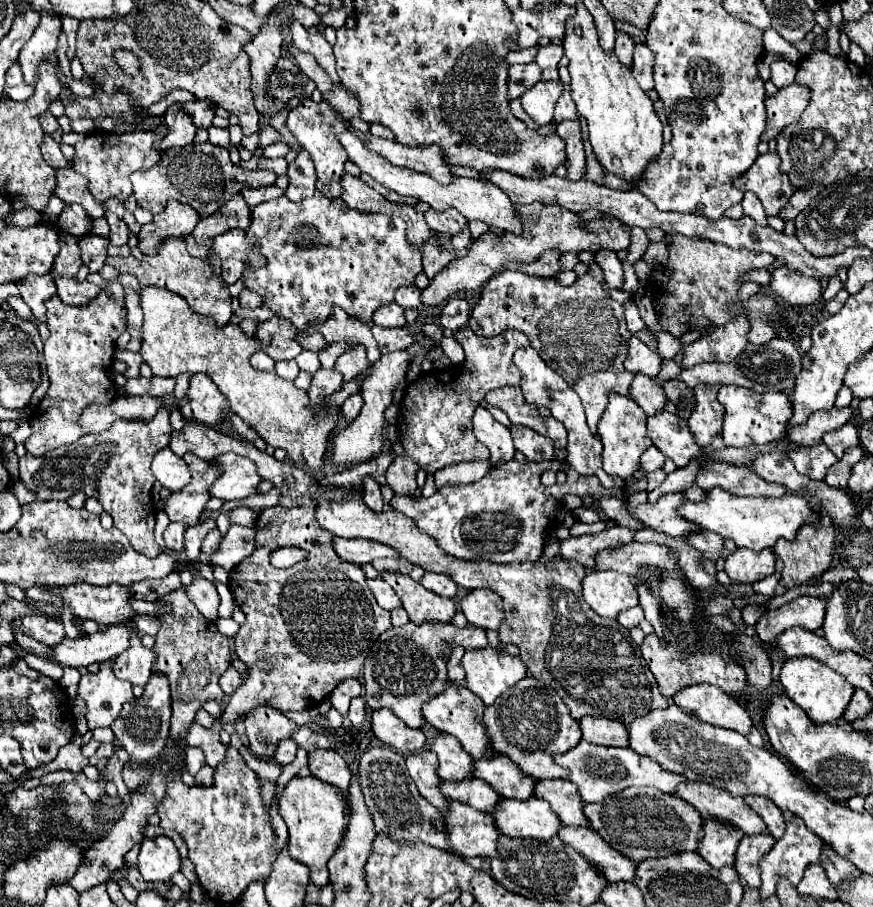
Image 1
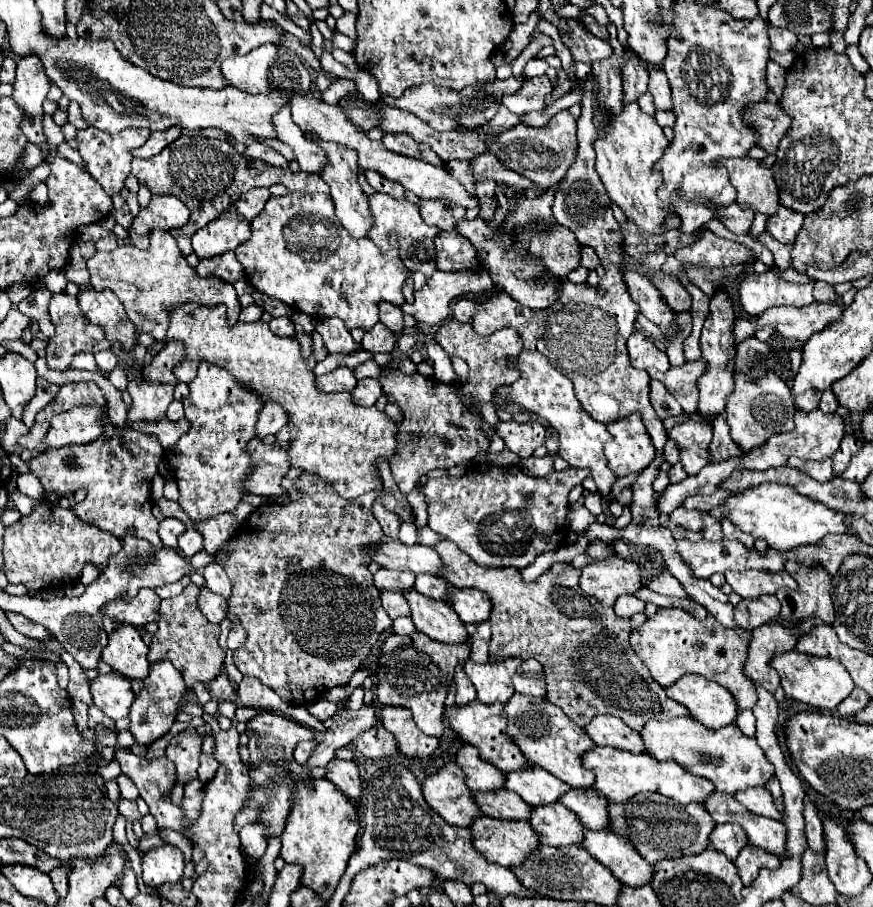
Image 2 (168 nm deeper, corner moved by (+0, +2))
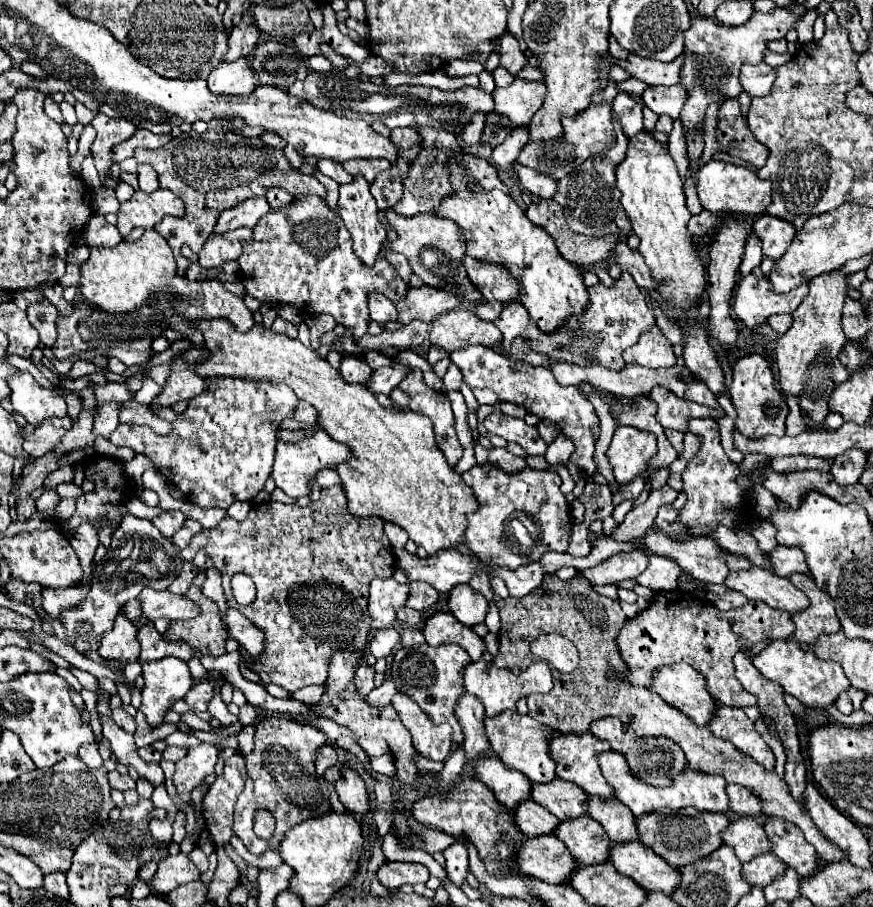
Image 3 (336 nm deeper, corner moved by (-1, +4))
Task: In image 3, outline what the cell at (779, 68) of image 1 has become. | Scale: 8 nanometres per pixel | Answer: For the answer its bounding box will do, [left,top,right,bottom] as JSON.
[741,63,777,97]

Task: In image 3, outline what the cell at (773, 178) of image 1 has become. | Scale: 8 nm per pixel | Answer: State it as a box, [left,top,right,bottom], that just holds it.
[697,159,771,217]

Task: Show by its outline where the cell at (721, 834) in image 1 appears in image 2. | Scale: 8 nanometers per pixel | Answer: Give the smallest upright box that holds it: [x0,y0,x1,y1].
[710,823,748,861]

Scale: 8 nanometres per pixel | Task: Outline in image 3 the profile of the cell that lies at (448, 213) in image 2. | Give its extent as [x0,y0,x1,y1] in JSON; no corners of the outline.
[393,125,463,217]

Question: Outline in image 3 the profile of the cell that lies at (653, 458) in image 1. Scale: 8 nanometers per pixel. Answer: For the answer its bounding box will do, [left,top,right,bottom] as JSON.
[679,433,699,461]

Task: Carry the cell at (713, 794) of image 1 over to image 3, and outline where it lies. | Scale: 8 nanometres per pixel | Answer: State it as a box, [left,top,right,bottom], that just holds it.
[763,817,817,877]

